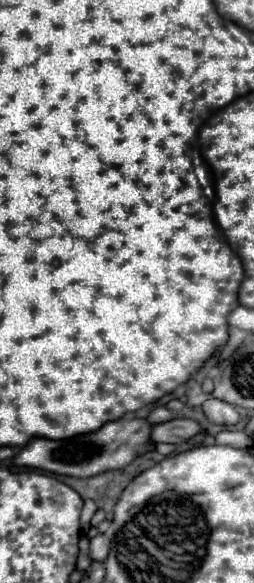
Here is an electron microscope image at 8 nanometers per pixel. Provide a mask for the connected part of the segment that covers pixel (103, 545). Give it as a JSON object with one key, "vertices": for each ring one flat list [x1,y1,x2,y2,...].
{"vertices":[[98,533,90,541,90,559,92,561,104,561,108,557,108,551,110,551,110,539,106,535]]}

